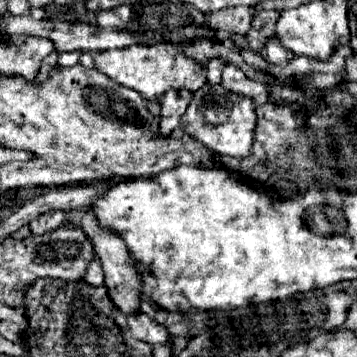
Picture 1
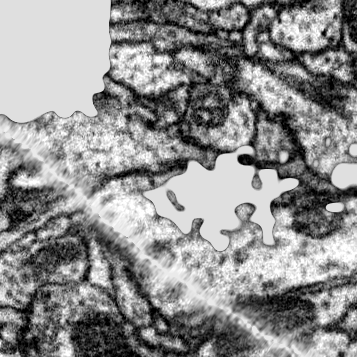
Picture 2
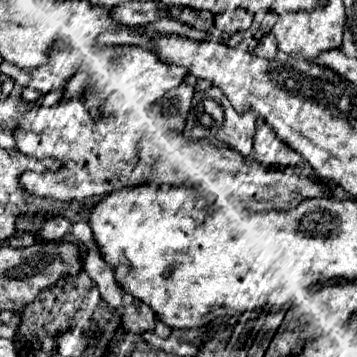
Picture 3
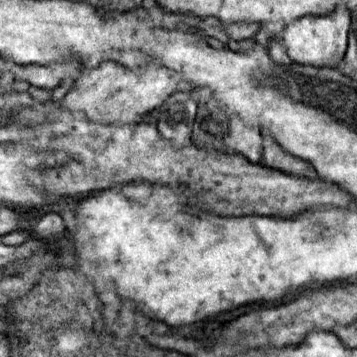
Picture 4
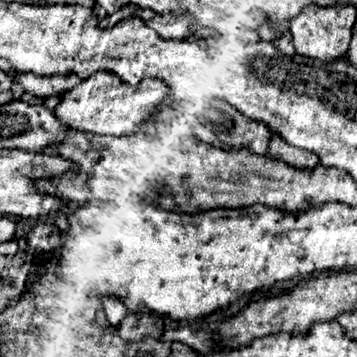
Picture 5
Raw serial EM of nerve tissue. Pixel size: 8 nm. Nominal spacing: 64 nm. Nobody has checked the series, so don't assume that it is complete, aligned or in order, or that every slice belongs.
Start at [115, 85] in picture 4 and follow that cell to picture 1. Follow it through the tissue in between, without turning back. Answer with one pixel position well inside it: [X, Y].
[152, 70]

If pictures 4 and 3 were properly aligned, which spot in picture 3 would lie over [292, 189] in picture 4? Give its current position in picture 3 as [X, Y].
[287, 184]

